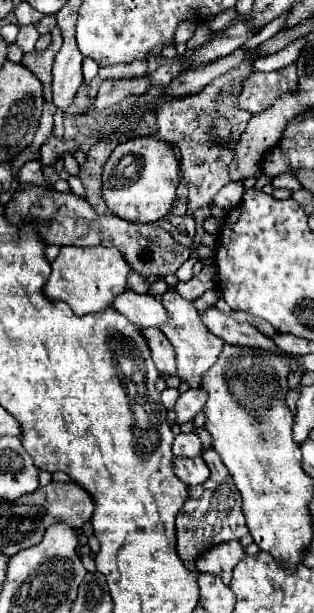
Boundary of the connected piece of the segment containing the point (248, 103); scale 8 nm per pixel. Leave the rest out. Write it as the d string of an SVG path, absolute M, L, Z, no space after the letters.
M295 64L269 72L269 74L253 74L237 100L237 106L257 114L269 108L275 98L279 98L285 92L293 92L297 88L297 70Z

